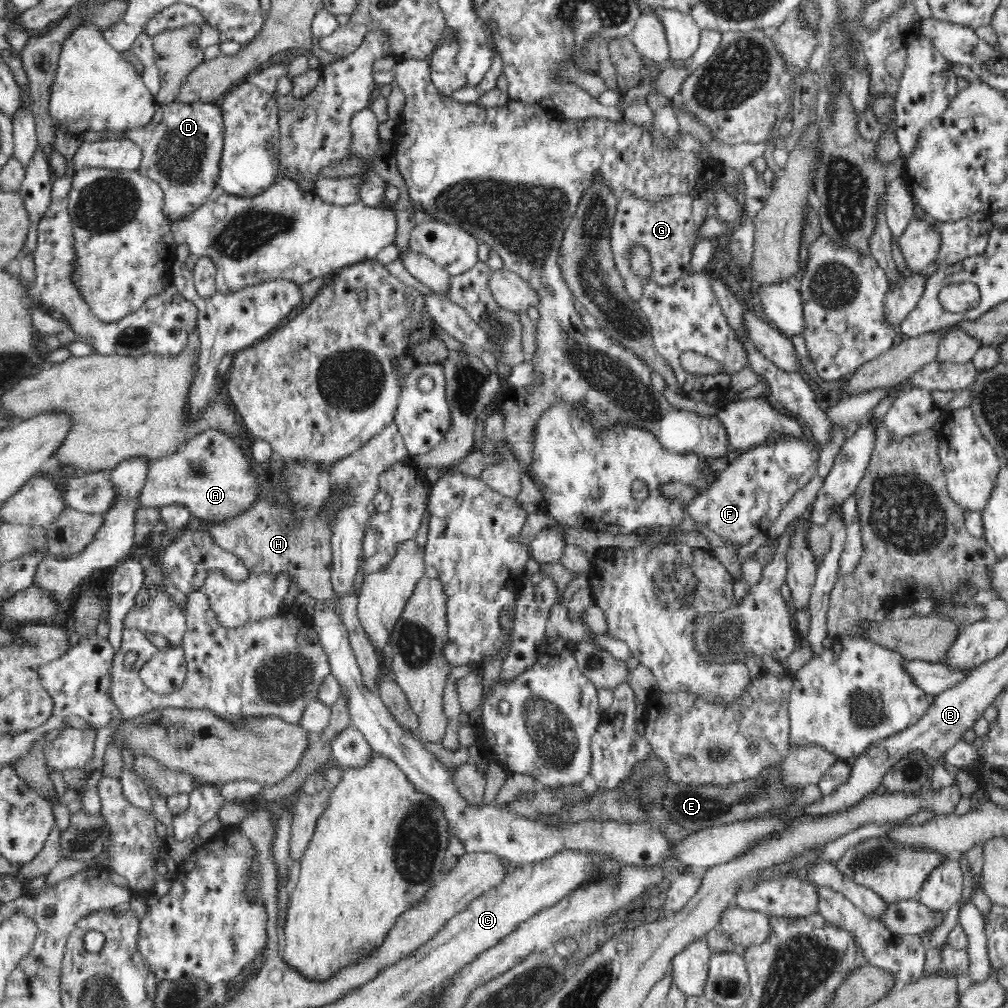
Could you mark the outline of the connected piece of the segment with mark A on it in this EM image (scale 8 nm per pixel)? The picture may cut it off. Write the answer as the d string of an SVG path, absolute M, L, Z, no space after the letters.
M210 430L192 438L176 453L149 464L146 482L140 492L140 508L168 505L185 506L189 513L204 522L222 522L245 514L260 500L258 476L248 464L240 445L228 436Z

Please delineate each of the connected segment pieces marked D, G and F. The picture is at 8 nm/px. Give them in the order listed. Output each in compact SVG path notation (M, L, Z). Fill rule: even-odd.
M177 101L158 104L146 126L123 134L122 138L140 146L143 158L139 171L160 185L164 193L164 213L170 221L184 218L217 193L215 183L220 173L223 134L222 111L217 103L188 105Z
M625 194L620 196L612 230L610 230L610 247L627 295L634 302L639 301L643 294L643 281L630 267L630 250L634 246L644 246L648 250L652 265L649 279L659 286L671 286L682 278L684 273L690 272L692 250L699 241L697 225L692 216L692 200L693 197L686 194L674 194L659 202L625 196Z
M785 436L780 444L775 444L773 452L770 453L768 445L759 445L757 448L751 448L736 457L712 483L712 485L703 493L699 493L690 502L684 503L686 516L690 516L697 524L706 526L708 530L716 532L730 543L746 546L757 532L767 534L780 511L790 500L792 496L804 488L814 476L818 466L818 456L821 453L819 446L807 436L802 440L800 438L790 438Z

